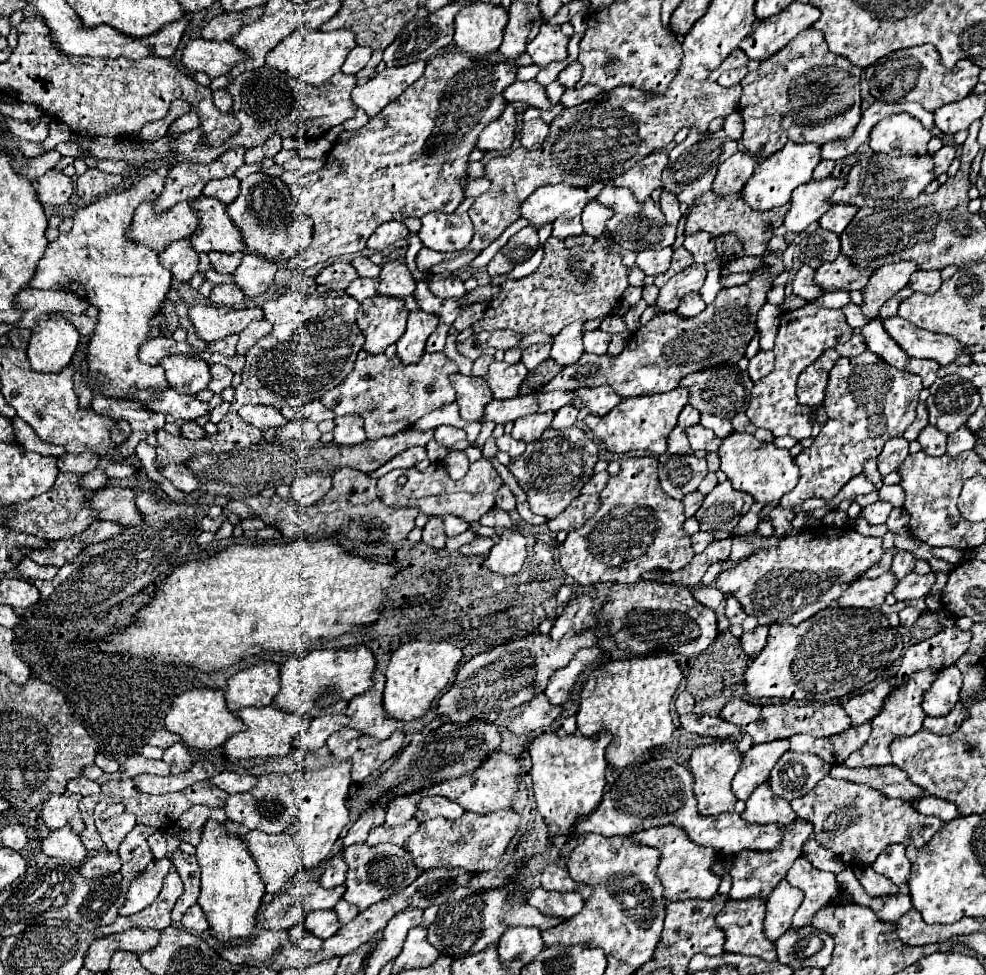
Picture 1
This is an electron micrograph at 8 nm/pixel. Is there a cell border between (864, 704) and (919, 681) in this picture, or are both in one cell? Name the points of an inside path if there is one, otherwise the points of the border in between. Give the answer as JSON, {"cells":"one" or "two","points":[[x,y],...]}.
{"cells":"two","points":[[871,723],[873,717],[878,716],[878,714],[882,711],[885,701],[887,700],[887,697],[891,694],[891,691],[893,691],[894,687]]}

